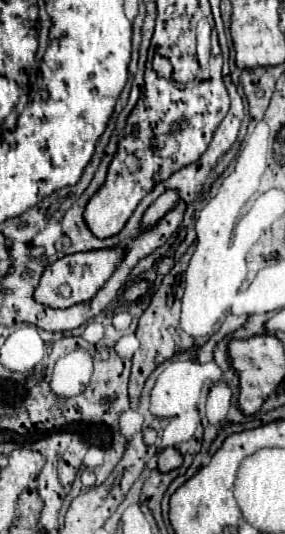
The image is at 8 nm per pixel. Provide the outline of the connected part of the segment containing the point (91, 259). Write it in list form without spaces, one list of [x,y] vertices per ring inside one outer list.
[[[123,246],[101,248],[101,250],[77,252],[77,254],[63,256],[61,260],[51,264],[43,272],[41,282],[39,282],[33,298],[35,298],[35,302],[39,302],[43,306],[49,306],[49,308],[71,308],[75,304],[89,302],[105,286],[105,282],[111,278],[111,274],[115,272],[115,268],[121,264],[123,258],[125,258],[125,248]]]

